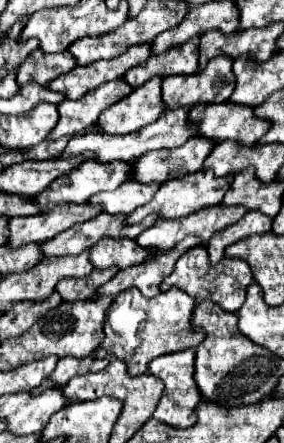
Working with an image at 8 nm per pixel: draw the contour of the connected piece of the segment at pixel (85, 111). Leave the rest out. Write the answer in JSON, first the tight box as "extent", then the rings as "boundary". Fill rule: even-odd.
{"extent":[58,78,132,136],"boundary":[[[118,78],[114,82],[106,82],[106,84],[90,90],[90,94],[84,94],[80,100],[60,102],[58,104],[58,110],[60,110],[58,124],[64,124],[64,136],[78,134],[84,128],[92,126],[104,108],[122,100],[130,92],[132,92],[130,86],[126,86],[126,82],[122,82],[122,78]]]}

